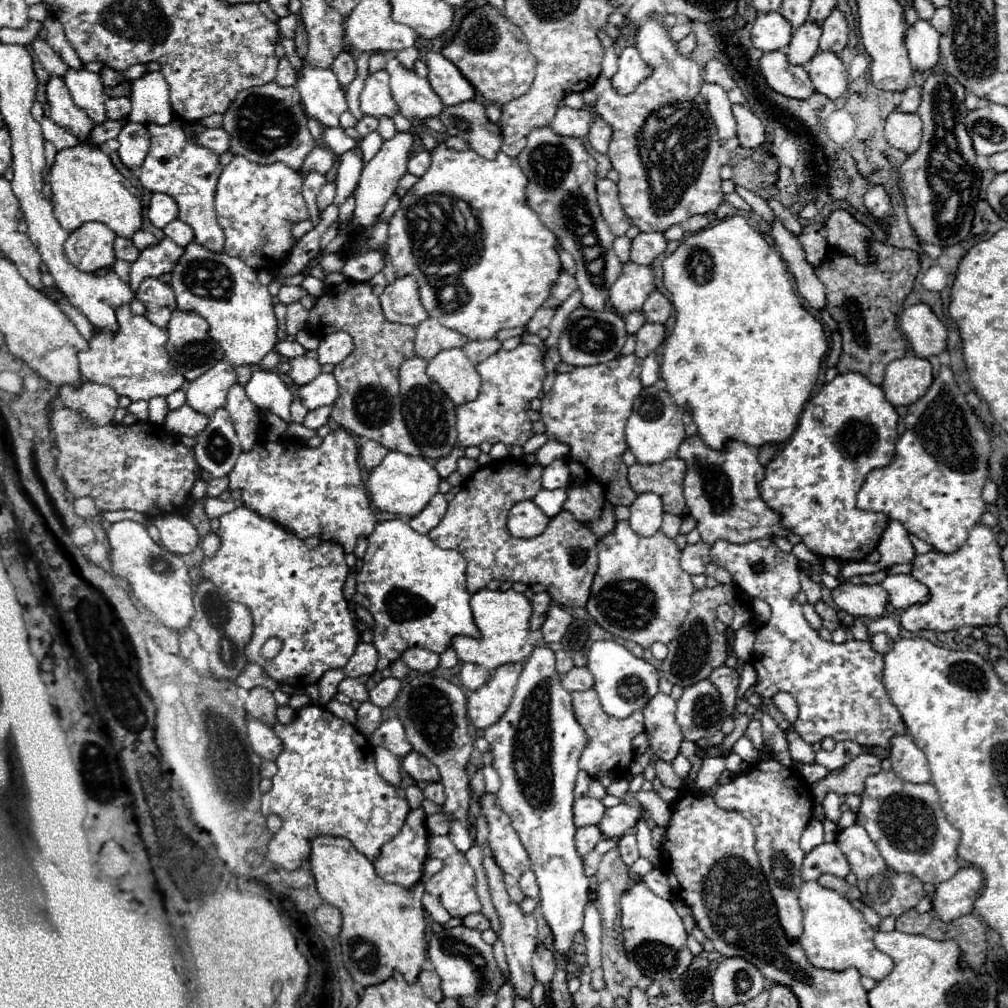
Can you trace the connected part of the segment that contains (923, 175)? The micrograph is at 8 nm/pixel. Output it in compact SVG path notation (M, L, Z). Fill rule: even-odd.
M946 72L928 74L922 86L922 104L918 108L924 122L922 144L900 166L900 188L906 202L908 222L922 244L936 244L940 248L954 246L972 230L982 172L976 164L976 150L964 126L968 116L964 98L966 88L956 76Z

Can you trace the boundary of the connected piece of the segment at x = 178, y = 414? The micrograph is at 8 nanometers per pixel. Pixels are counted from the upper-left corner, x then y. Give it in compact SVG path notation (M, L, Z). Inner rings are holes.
M186 404L174 412L168 412L166 414L166 420L164 420L164 428L170 432L170 434L180 434L180 436L198 436L206 426L208 426L208 416L206 414L200 414L192 408L188 408Z

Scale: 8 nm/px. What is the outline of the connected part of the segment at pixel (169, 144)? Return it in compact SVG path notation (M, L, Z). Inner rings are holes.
M172 120L168 126L156 126L150 124L150 140L152 146L148 150L148 156L142 164L140 182L150 192L162 192L176 200L180 214L178 218L192 226L196 244L212 250L222 252L224 250L224 230L220 228L216 214L214 214L214 192L218 184L218 176L222 172L222 166L218 162L218 156L206 148L200 148L192 138L190 132L202 132L204 128L200 124L180 124Z

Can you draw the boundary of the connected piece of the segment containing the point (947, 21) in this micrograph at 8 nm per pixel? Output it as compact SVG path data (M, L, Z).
M942 6L942 8L936 8L934 16L932 16L932 26L940 32L940 34L946 34L950 24L952 24L952 10L950 6Z

